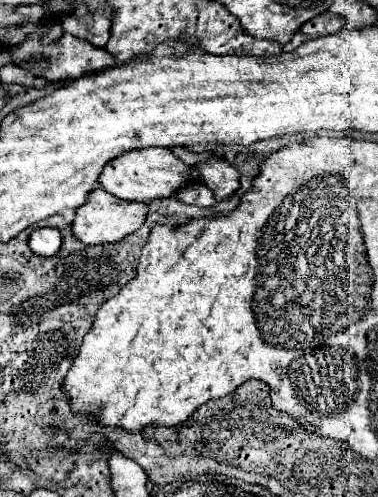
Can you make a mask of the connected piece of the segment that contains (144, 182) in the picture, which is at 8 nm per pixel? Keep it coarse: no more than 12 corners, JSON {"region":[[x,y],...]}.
{"region":[[170,149],[110,161],[100,185],[124,201],[166,199],[198,181]]}

